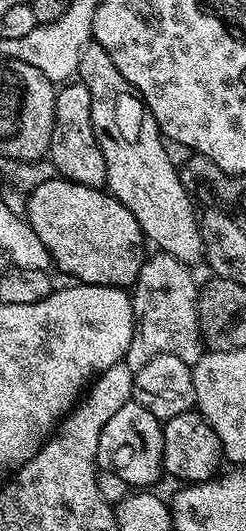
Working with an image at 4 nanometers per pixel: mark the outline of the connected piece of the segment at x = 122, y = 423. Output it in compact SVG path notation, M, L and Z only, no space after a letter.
M130 400L104 423L104 431L100 431L98 456L96 465L99 470L107 469L115 475L120 475L124 483L132 487L154 487L161 477L164 477L162 456L164 455L163 422L159 421L152 411Z

